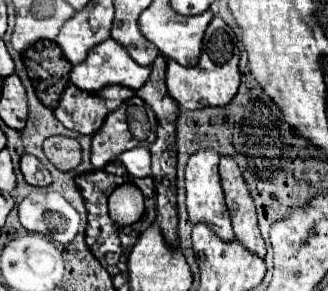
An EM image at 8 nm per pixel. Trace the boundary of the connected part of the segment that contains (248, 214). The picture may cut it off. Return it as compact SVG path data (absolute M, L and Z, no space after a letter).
M221 156L219 174L221 174L221 186L225 190L225 202L231 212L235 238L247 250L265 256L265 240L259 232L255 206L249 190L245 188L245 178L241 174L241 168L237 166L237 162L233 162L233 158Z

